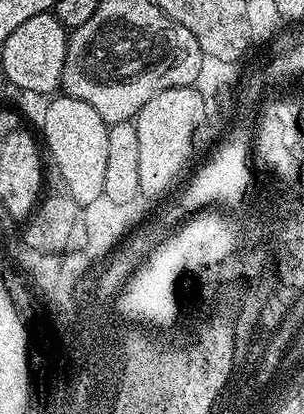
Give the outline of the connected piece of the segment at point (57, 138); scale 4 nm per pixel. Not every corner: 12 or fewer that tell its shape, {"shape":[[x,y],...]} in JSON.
{"shape":[[62,93],[41,138],[71,197],[103,196],[108,125]]}

